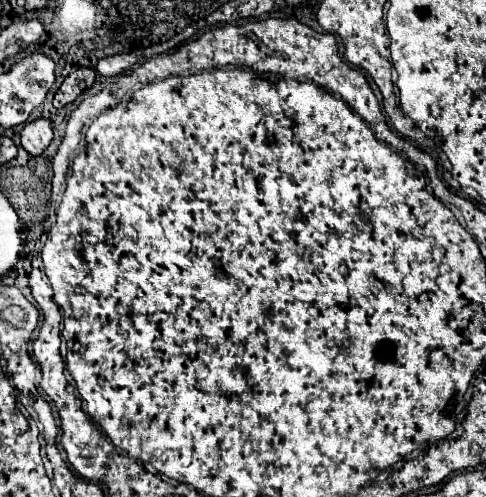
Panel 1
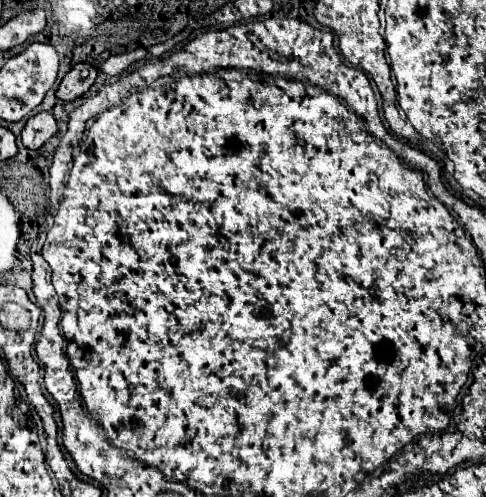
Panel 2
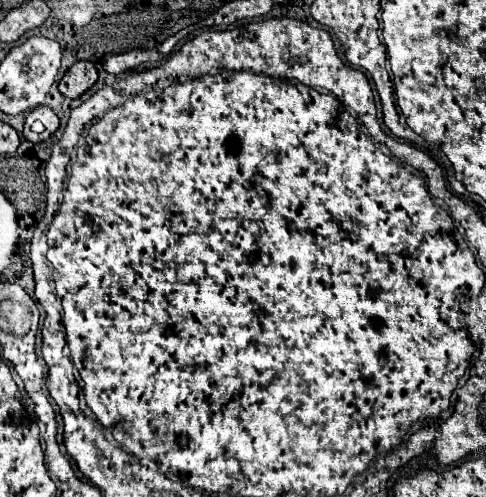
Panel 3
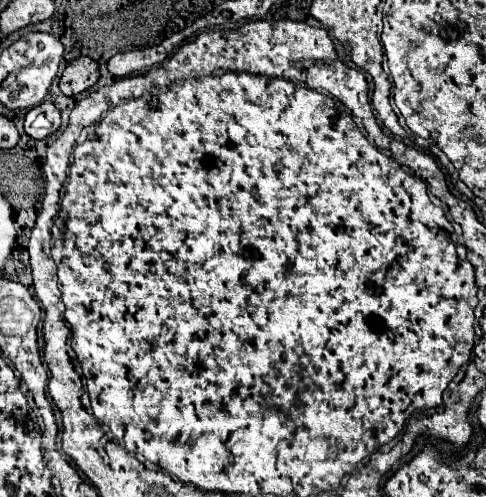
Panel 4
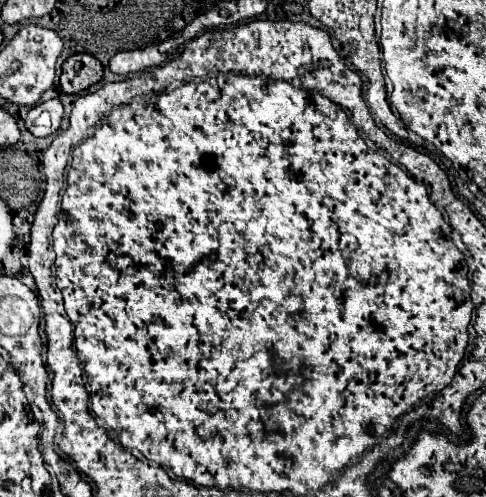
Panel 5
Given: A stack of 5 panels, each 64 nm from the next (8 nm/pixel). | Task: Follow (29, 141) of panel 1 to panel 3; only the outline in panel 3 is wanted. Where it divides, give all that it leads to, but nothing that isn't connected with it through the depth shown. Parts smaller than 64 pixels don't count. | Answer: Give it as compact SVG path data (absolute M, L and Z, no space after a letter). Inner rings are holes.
M38 106L38 108L34 108L34 110L28 114L28 118L26 118L24 136L26 136L30 142L38 144L38 142L50 138L52 132L58 130L58 126L60 126L60 120L58 120L58 116L54 114L54 110L48 108L48 106Z

